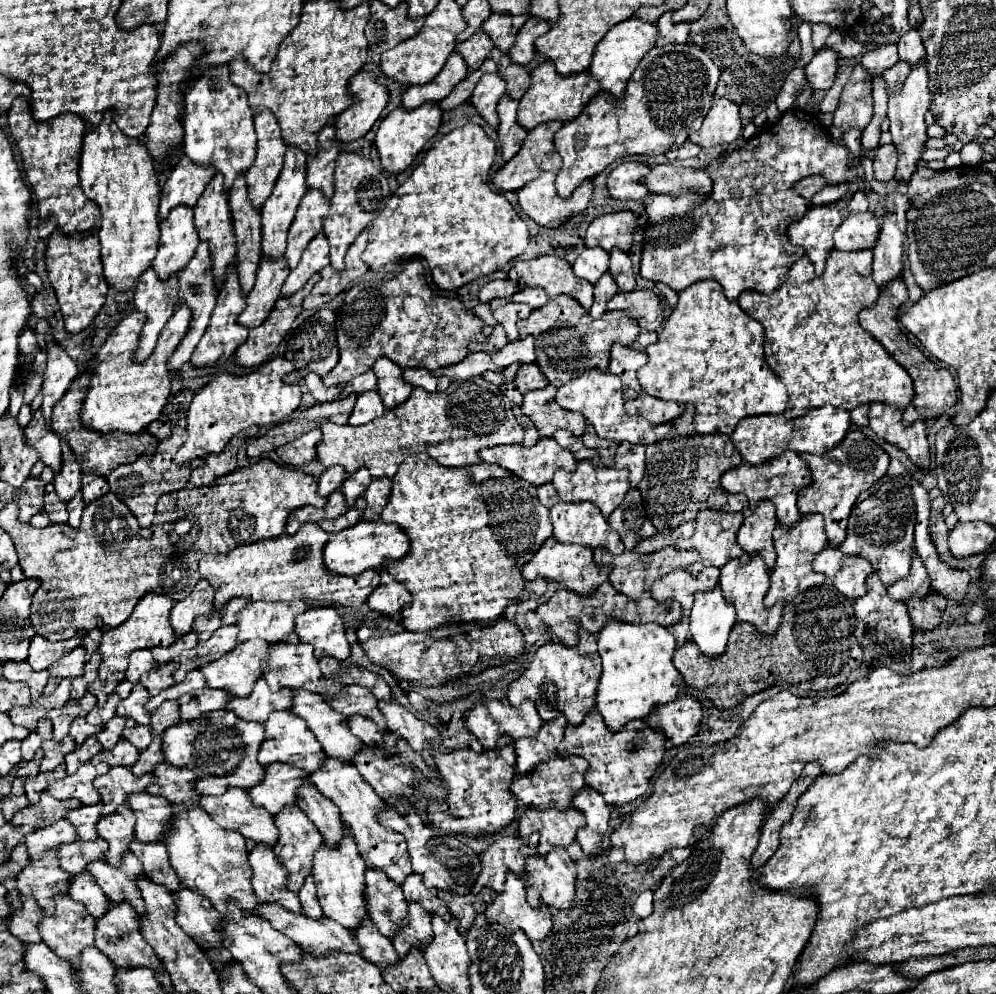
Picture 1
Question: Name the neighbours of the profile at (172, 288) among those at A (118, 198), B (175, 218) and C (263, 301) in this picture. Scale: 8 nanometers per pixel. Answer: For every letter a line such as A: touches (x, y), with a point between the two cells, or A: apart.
A: touches (141, 274)
B: touches (161, 277)
C: apart

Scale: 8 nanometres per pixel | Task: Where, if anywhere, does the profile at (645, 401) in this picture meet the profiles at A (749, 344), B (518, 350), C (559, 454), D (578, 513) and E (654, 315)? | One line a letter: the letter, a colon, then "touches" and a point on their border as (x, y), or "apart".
A: touches (663, 399)
B: apart
C: apart
D: apart
E: apart

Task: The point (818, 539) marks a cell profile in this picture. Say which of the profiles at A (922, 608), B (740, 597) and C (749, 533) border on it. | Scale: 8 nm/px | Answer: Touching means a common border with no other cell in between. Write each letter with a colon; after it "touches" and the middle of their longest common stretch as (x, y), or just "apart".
A: apart
B: touches (766, 593)
C: touches (773, 545)

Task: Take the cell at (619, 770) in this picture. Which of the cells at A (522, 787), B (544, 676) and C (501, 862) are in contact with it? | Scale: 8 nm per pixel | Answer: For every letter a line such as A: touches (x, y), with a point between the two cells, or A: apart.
A: touches (581, 757)
B: touches (582, 719)
C: apart

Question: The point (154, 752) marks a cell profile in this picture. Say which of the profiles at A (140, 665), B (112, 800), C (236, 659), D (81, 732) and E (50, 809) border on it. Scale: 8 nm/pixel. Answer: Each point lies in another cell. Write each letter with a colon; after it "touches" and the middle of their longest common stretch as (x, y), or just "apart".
A: apart
B: touches (139, 775)
C: apart
D: apart
E: apart

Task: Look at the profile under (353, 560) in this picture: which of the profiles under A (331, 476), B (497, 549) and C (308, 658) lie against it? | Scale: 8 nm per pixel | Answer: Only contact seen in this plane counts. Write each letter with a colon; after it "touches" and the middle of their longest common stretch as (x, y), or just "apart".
A: apart
B: touches (405, 537)
C: apart

